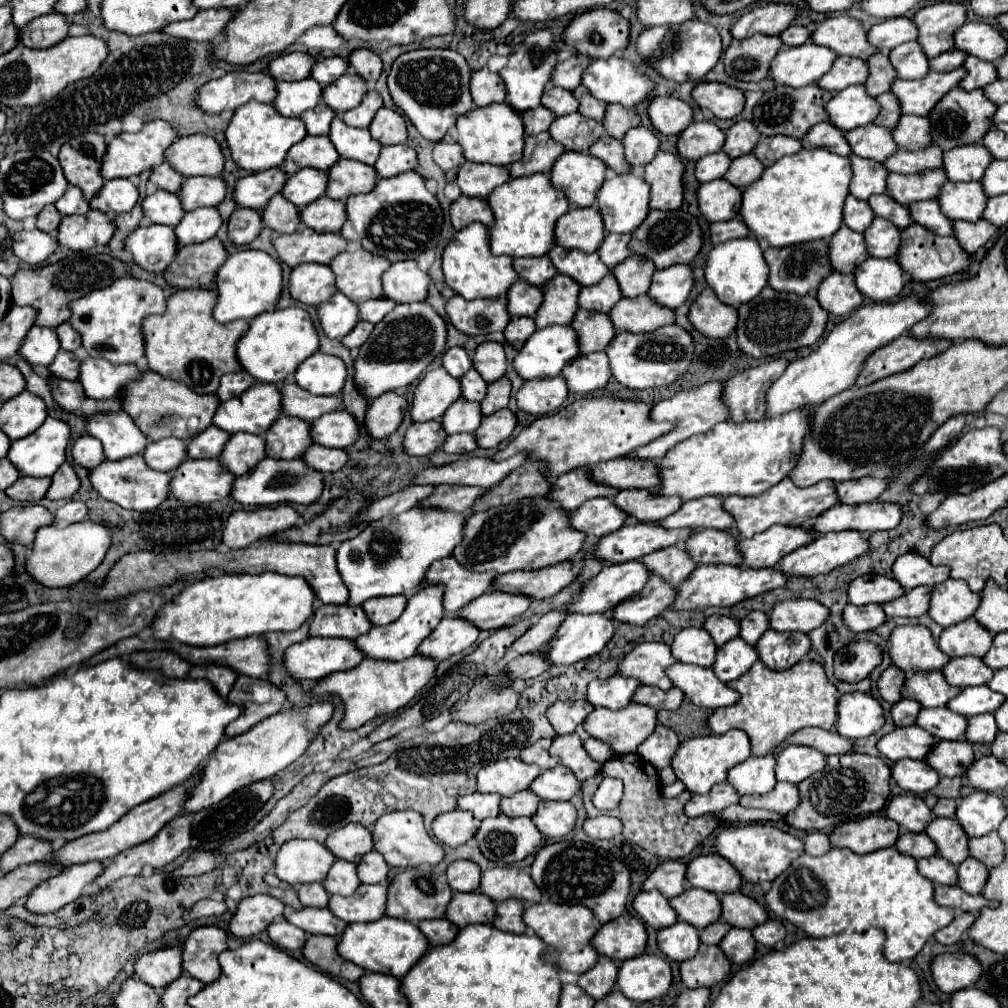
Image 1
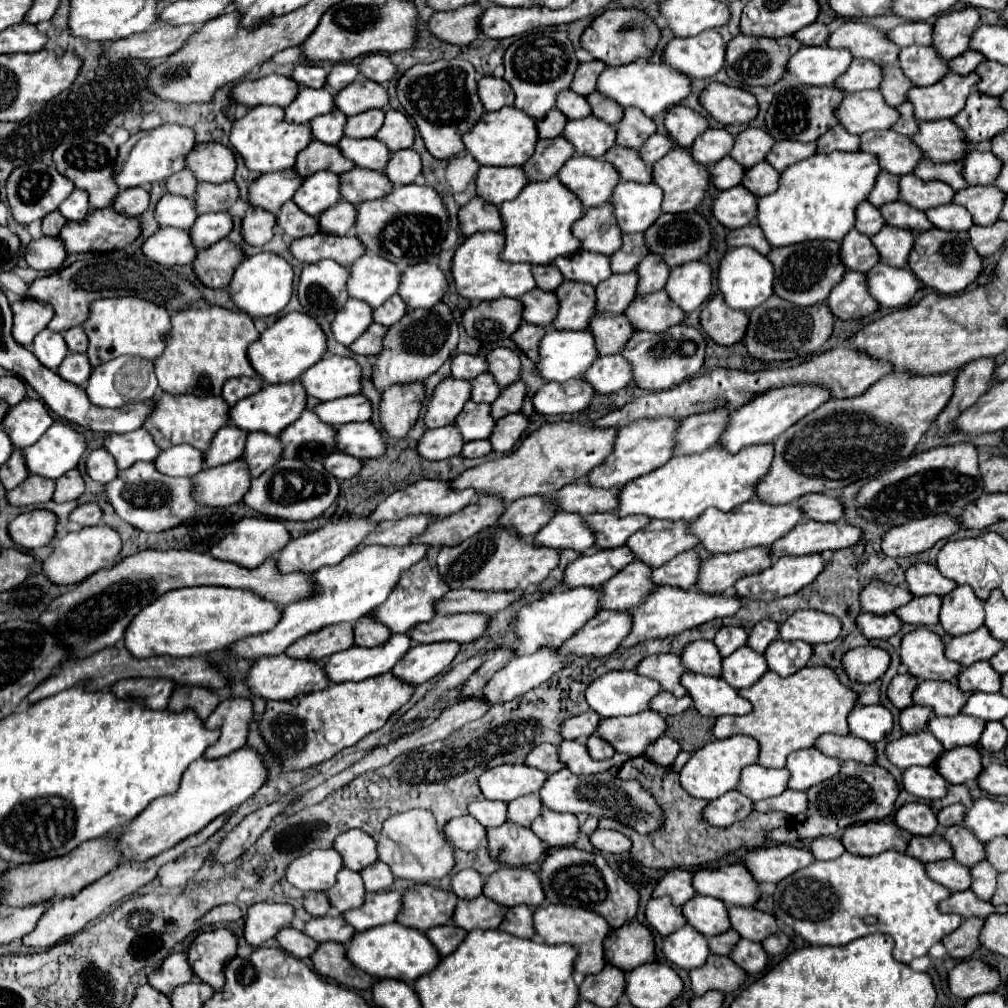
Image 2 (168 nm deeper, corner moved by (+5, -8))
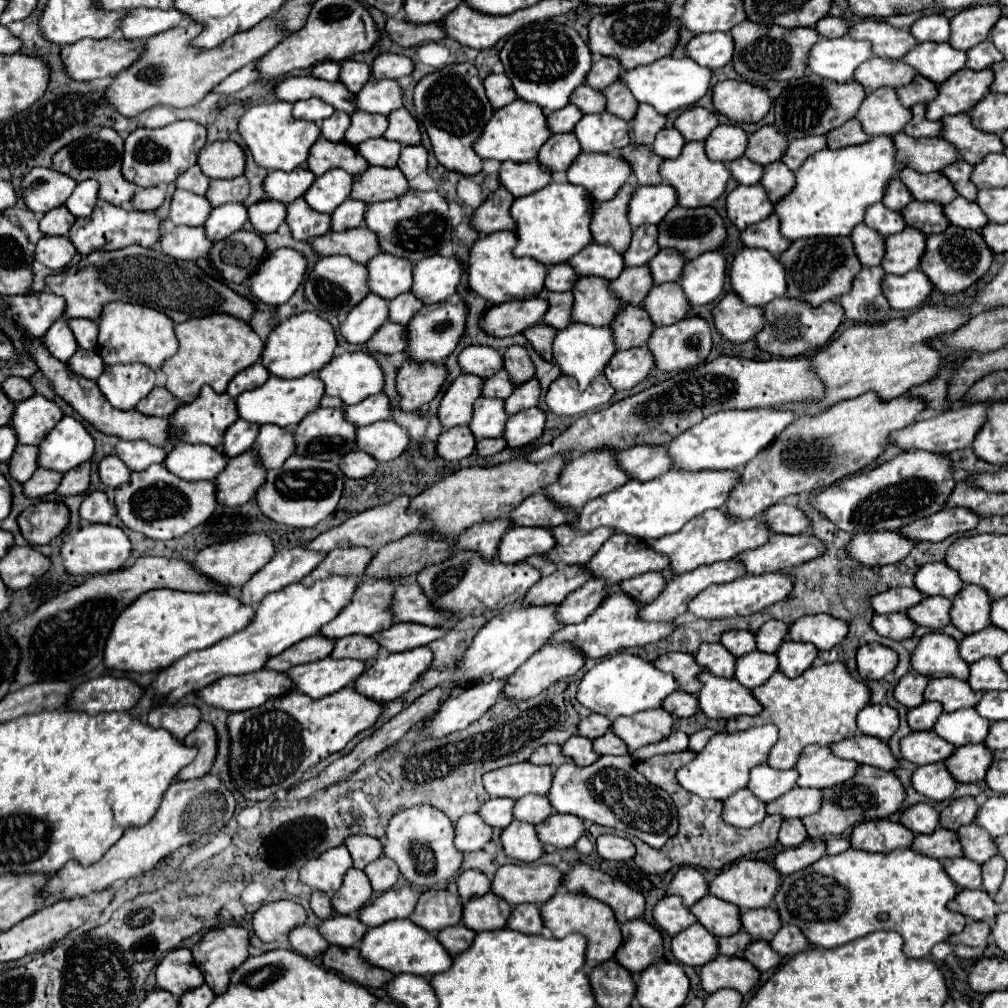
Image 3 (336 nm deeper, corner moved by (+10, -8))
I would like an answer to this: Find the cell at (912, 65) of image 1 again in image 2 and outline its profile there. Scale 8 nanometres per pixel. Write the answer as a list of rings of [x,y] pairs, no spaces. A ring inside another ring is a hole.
[[[935,46],[901,48],[899,64],[915,86],[931,86],[949,74],[949,64],[939,56],[939,50]]]

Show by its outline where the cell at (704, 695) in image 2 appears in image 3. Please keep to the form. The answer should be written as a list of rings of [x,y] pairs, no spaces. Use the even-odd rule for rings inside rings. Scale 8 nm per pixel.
[[[702,672],[698,680],[702,682],[698,704],[708,718],[728,720],[732,716],[756,716],[760,712],[760,704],[752,692],[742,688],[734,678],[718,678],[710,672]]]

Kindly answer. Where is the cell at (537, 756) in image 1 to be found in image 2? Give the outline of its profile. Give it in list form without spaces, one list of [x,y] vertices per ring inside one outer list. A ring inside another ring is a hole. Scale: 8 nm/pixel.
[[[539,744],[537,748],[533,748],[527,756],[527,766],[533,768],[541,768],[547,774],[553,774],[557,770],[561,770],[565,764],[559,760],[559,748],[553,744]]]

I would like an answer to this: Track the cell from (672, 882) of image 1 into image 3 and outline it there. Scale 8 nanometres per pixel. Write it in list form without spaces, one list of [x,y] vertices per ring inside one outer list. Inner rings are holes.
[[[682,866],[674,878],[668,884],[666,894],[676,894],[682,898],[684,906],[690,908],[694,902],[698,902],[700,898],[704,898],[708,894],[708,882],[706,878],[690,866]]]

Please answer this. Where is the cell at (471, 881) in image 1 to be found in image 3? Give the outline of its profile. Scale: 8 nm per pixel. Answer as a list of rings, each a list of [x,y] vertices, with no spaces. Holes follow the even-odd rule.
[[[472,868],[472,870],[464,870],[460,876],[458,876],[458,894],[460,898],[466,902],[470,898],[476,898],[476,896],[484,896],[490,892],[490,880],[484,872]]]

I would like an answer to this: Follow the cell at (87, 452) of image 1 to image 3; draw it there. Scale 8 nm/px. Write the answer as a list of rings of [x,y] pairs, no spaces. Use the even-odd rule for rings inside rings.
[[[110,454],[104,456],[98,464],[98,476],[102,480],[102,484],[106,484],[108,488],[118,488],[118,484],[124,484],[130,478],[130,470],[122,464],[122,460],[118,460],[118,456]]]

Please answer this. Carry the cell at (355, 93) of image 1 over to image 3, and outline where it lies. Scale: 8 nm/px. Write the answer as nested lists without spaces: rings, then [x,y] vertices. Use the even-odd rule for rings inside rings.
[[[368,80],[364,88],[354,96],[358,110],[390,114],[396,108],[402,108],[402,90],[396,80]]]

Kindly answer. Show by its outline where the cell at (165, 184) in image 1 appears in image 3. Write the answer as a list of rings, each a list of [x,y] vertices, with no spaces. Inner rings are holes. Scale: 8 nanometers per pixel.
[[[192,166],[192,168],[188,168],[182,176],[178,176],[176,188],[204,196],[204,194],[206,194],[206,188],[208,188],[208,182],[210,182],[210,178],[206,178],[206,176],[200,172],[198,166]]]

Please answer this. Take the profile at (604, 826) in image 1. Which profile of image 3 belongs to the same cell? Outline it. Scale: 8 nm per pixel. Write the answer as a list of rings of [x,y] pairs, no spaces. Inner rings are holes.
[[[602,834],[596,838],[596,850],[604,860],[628,860],[634,856],[636,848],[628,838],[616,834]]]

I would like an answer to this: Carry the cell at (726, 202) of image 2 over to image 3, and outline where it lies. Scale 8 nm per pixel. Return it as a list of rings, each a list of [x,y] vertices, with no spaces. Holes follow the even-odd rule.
[[[736,186],[726,198],[726,216],[730,222],[744,230],[750,224],[756,224],[772,214],[772,202],[766,192],[756,186]]]

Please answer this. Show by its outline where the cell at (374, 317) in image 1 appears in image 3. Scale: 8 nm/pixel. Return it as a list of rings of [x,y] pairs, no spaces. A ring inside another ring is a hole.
[[[410,292],[400,294],[400,296],[392,298],[388,304],[388,320],[398,322],[398,324],[406,324],[420,308],[422,308],[422,302],[416,300]]]

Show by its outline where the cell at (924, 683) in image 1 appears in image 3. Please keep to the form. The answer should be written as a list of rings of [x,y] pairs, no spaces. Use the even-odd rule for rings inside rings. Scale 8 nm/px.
[[[938,678],[930,680],[930,684],[924,690],[924,700],[940,702],[944,706],[944,712],[956,712],[960,708],[970,708],[978,704],[982,692],[974,692],[968,682],[962,682],[958,678]]]

